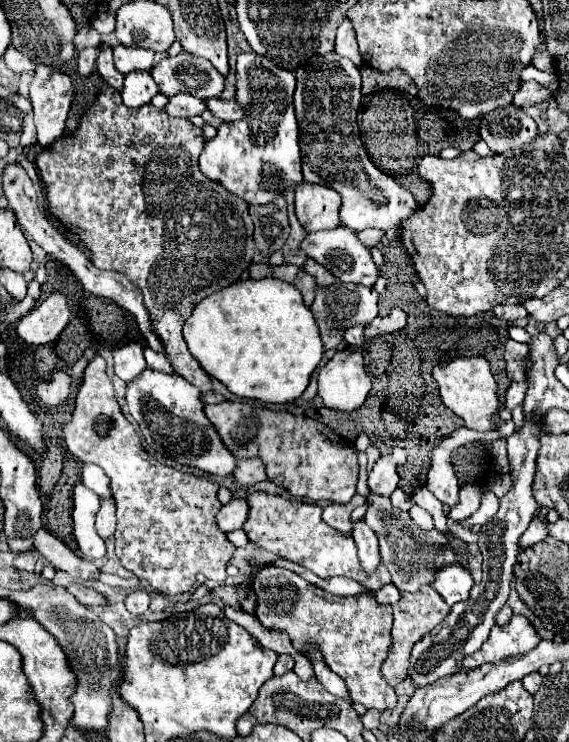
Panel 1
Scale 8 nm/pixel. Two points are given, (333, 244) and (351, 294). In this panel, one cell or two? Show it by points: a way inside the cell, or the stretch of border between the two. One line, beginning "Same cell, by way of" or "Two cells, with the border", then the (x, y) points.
Two cells, with the border (308, 258), (314, 259), (319, 265), (323, 265), (325, 269), (328, 269), (335, 277), (344, 282), (375, 287)

